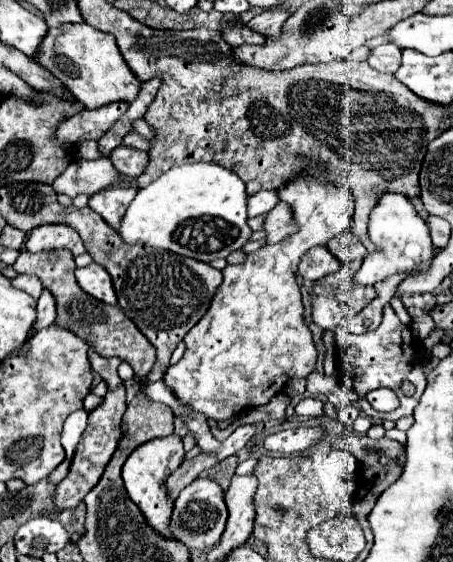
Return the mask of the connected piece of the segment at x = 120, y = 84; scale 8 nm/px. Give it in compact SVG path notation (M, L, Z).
M86 23L50 27L44 35L44 41L40 41L34 59L38 65L54 73L54 77L60 79L70 89L70 93L88 109L96 109L112 101L132 103L140 89L140 81L136 81L128 65L124 65L112 33L94 29Z

